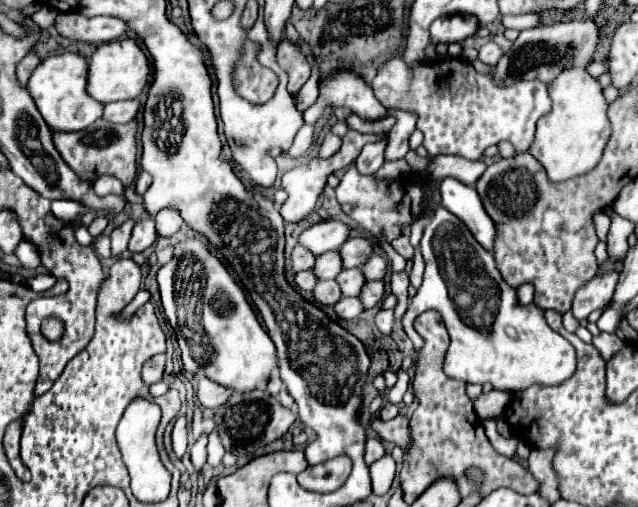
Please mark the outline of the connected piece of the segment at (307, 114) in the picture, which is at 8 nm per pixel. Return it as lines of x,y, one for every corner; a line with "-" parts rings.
352,71
334,73
326,81
322,81
318,101
302,113
304,123
312,125
324,113
324,109
328,105
348,107
352,113
356,113
368,121
382,119
388,115
386,107
374,97
370,85
364,83
362,77
358,77

